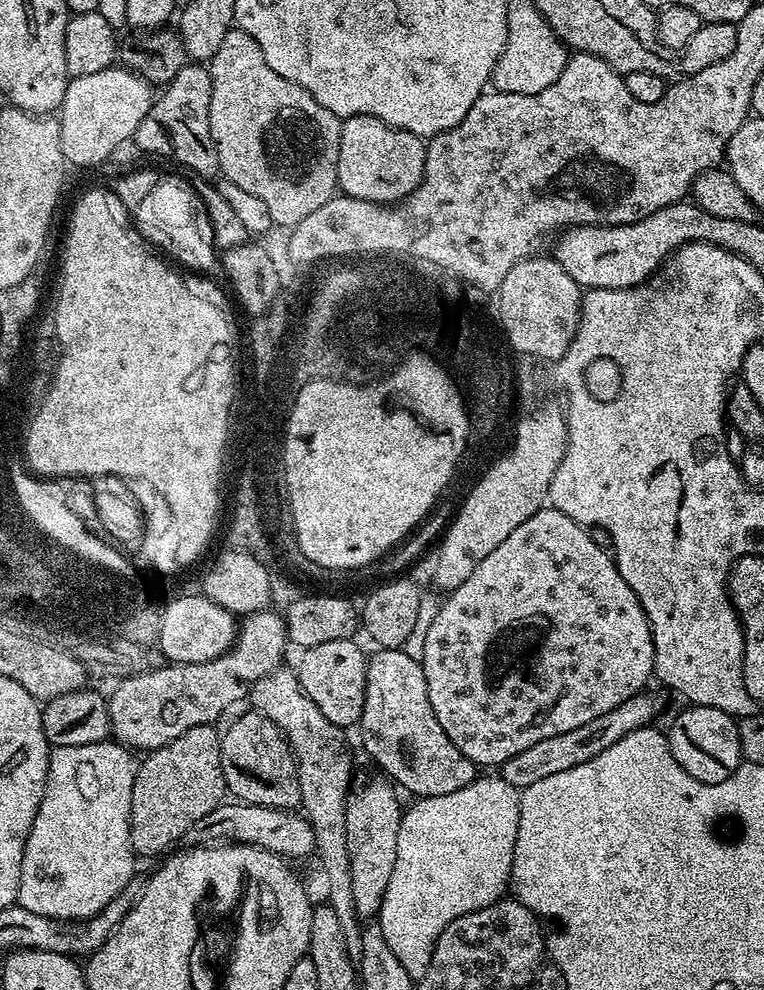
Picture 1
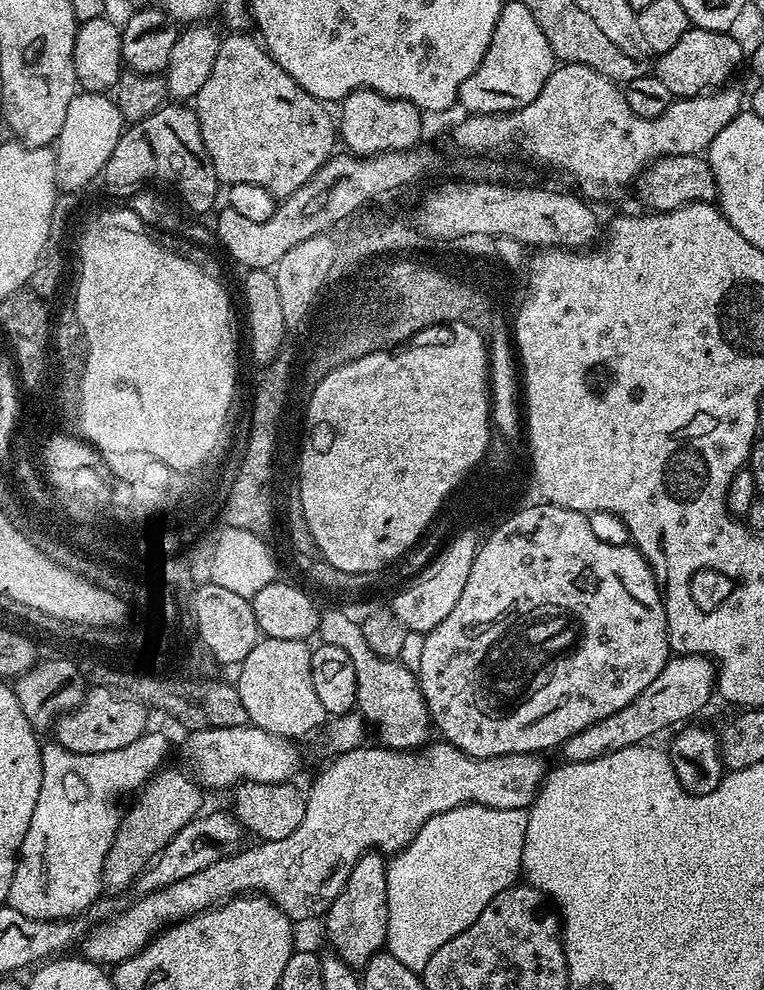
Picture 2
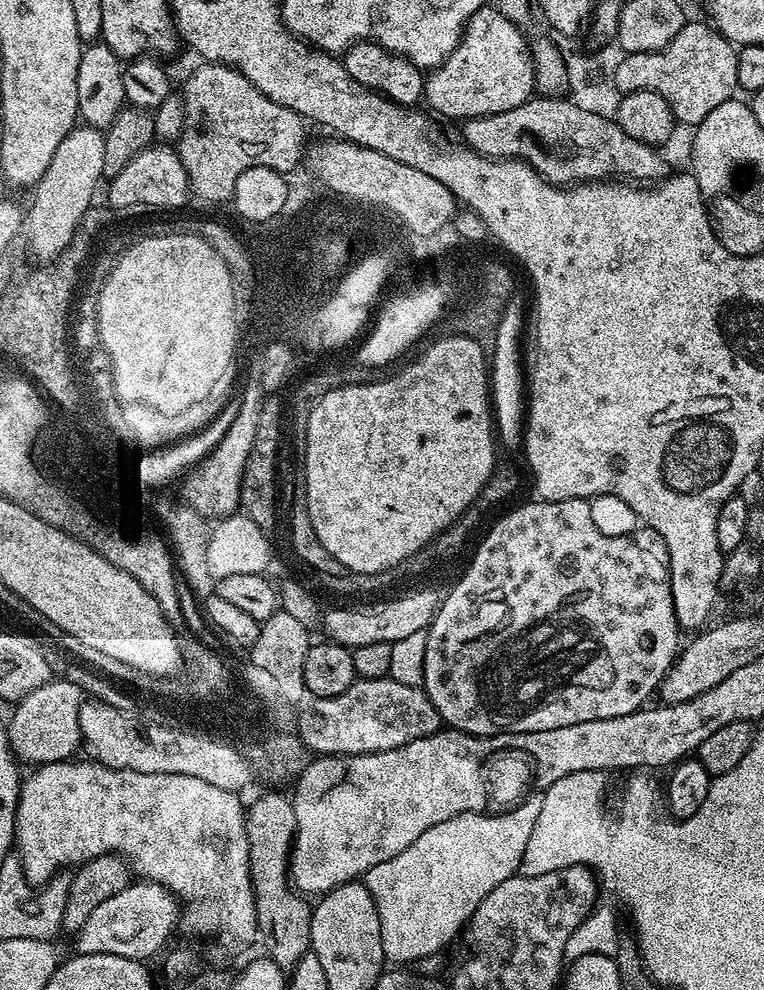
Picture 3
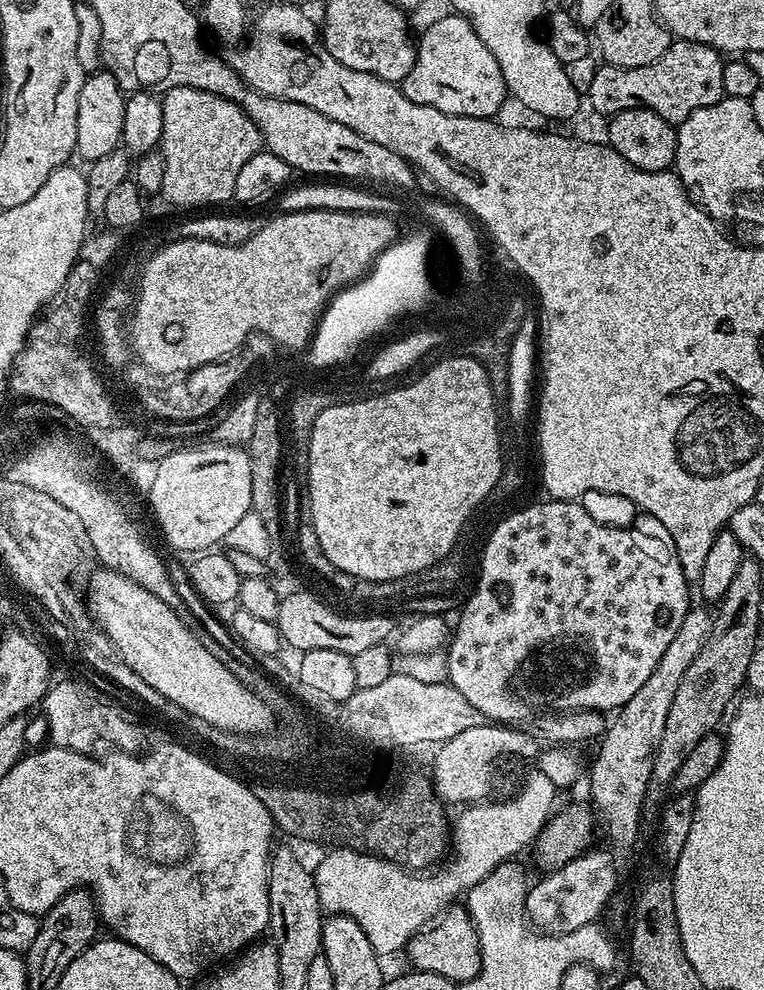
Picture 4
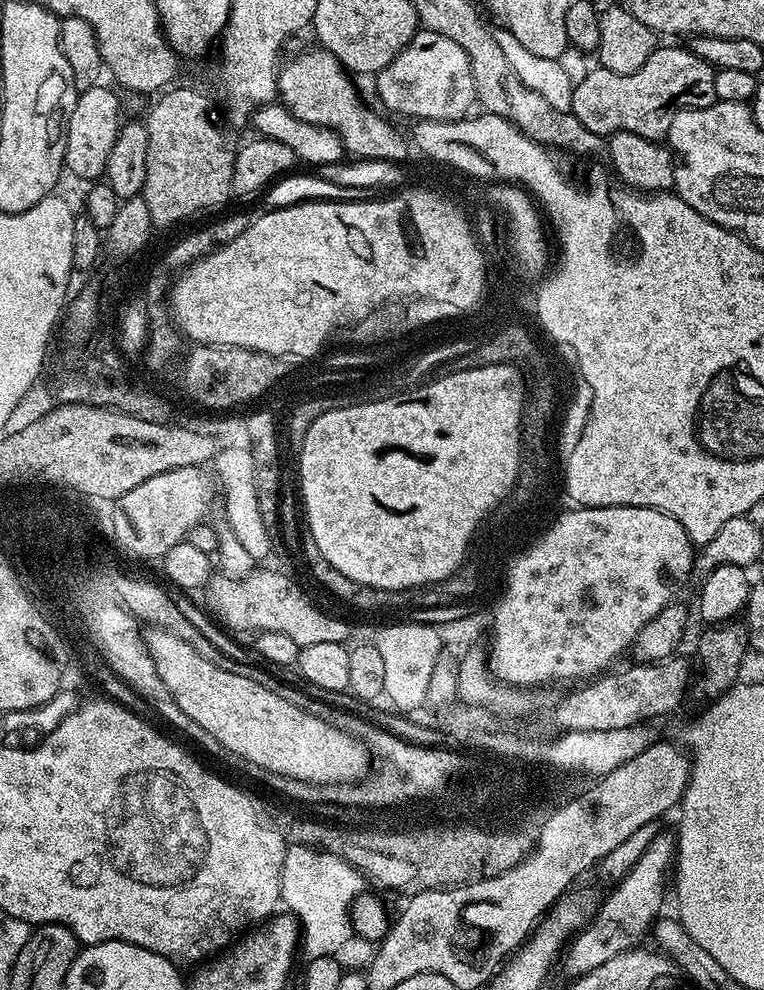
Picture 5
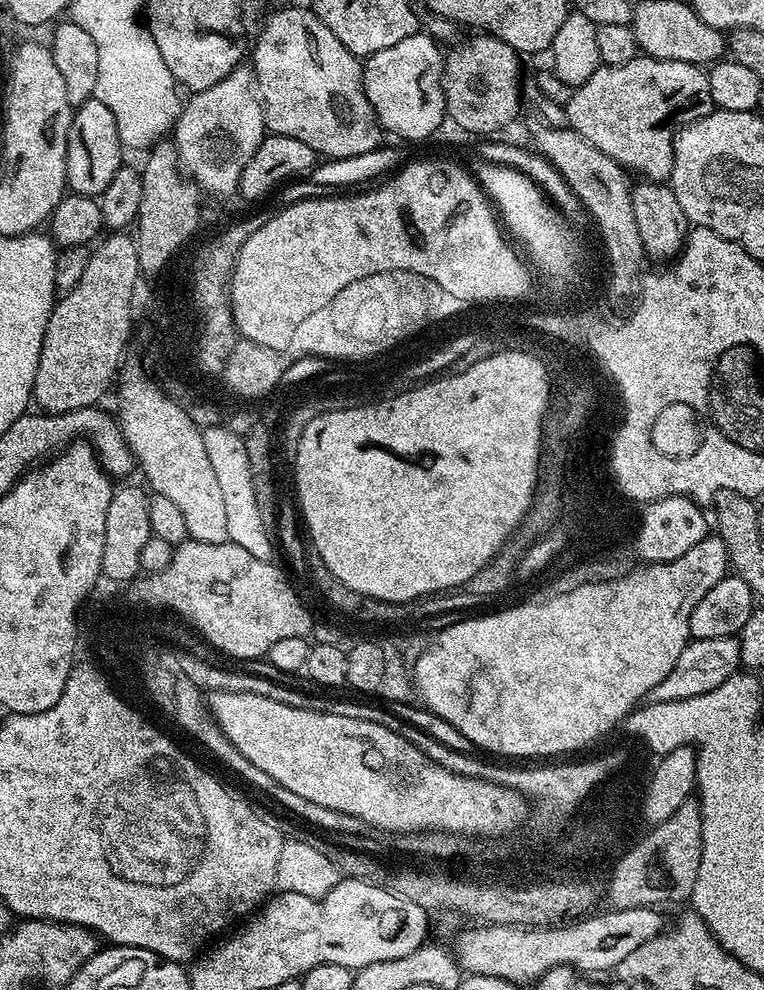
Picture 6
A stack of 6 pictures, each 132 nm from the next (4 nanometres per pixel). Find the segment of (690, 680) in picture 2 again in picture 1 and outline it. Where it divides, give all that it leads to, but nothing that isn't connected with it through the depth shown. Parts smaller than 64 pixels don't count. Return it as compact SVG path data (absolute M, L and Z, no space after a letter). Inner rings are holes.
M641 694L622 702L622 706L614 706L614 710L602 714L602 718L593 718L586 726L578 726L578 730L570 730L566 734L554 734L554 738L542 738L542 742L534 742L534 746L526 746L522 754L514 754L502 765L502 775L510 786L521 790L534 786L534 782L542 782L542 778L551 778L561 770L570 770L574 766L582 766L582 762L590 762L590 758L598 758L606 746L614 746L618 738L630 734L639 728L647 728L660 712L660 700L656 696Z

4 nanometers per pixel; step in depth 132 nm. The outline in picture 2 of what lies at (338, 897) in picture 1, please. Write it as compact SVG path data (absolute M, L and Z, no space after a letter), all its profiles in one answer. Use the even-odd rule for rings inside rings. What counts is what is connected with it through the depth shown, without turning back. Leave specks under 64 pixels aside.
M290 638L257 639L254 650L238 665L234 685L246 708L249 721L255 727L270 734L284 736L293 742L300 742L303 736L323 729L326 713L312 681L313 649L303 640Z

